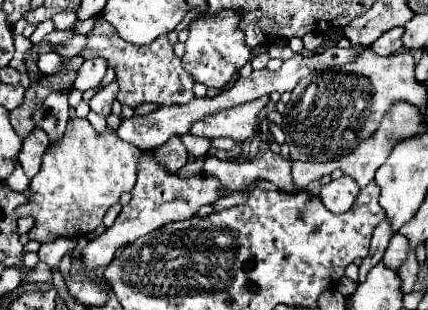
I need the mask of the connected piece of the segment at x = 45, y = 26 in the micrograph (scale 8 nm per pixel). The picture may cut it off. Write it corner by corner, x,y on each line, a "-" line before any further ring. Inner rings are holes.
50,19
50,21
44,21
44,23
40,23
38,25
38,29
32,33
32,37
30,37
30,41
32,43
40,43
50,31
54,31
54,21

